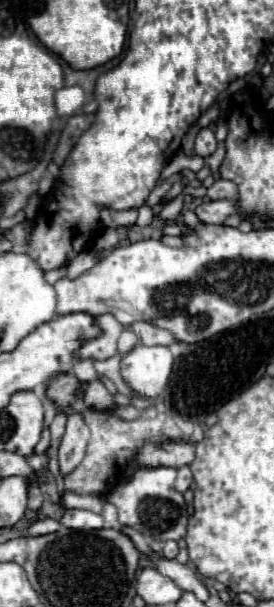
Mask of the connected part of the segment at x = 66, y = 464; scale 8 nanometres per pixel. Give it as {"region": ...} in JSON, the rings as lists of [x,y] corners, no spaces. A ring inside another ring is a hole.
{"region":[[[72,414],[66,422],[66,432],[60,442],[58,450],[58,462],[60,462],[60,474],[68,476],[82,460],[86,454],[90,430],[86,422],[82,420],[80,414]]]}

